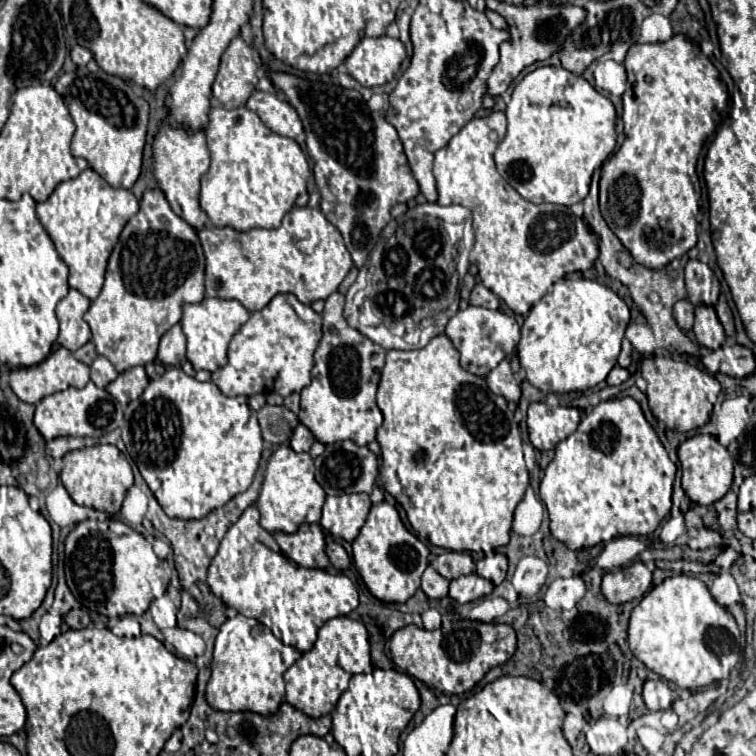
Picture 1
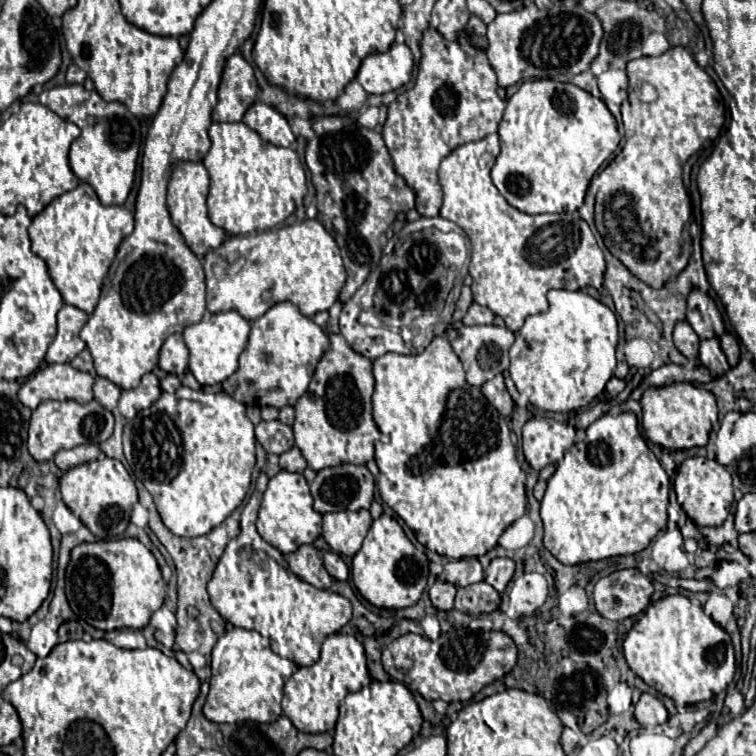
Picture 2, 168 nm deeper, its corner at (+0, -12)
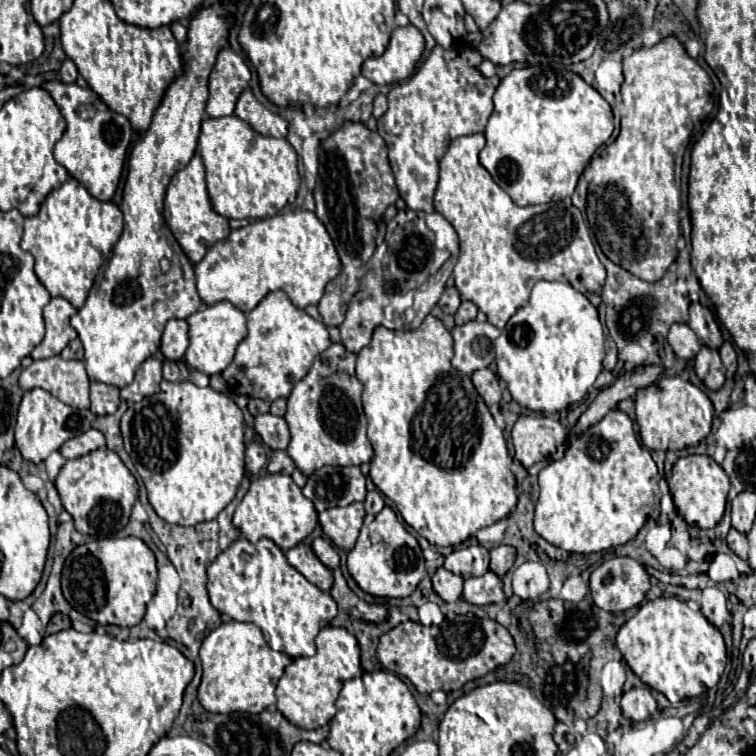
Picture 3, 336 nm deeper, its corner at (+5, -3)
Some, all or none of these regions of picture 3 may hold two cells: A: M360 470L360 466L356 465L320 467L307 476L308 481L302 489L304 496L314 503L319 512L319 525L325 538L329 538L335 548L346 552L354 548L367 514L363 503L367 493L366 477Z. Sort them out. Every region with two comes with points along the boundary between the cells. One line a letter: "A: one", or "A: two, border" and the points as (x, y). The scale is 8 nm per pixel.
A: two, border (362, 502), (355, 501), (343, 506), (331, 506), (319, 512)

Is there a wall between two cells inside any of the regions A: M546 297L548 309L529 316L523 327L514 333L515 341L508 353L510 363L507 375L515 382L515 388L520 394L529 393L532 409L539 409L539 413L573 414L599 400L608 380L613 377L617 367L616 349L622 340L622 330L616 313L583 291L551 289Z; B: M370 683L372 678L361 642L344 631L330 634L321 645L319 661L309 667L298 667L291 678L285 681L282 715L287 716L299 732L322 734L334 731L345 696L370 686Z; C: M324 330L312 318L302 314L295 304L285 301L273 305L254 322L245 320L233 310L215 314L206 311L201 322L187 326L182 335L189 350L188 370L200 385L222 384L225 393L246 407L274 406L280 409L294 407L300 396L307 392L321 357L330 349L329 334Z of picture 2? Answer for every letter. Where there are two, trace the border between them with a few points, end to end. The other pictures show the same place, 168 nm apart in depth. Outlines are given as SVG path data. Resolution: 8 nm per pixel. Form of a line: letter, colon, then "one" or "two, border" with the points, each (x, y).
A: one
B: one
C: two, border (250, 322), (247, 343), (237, 358), (237, 367), (222, 383)

